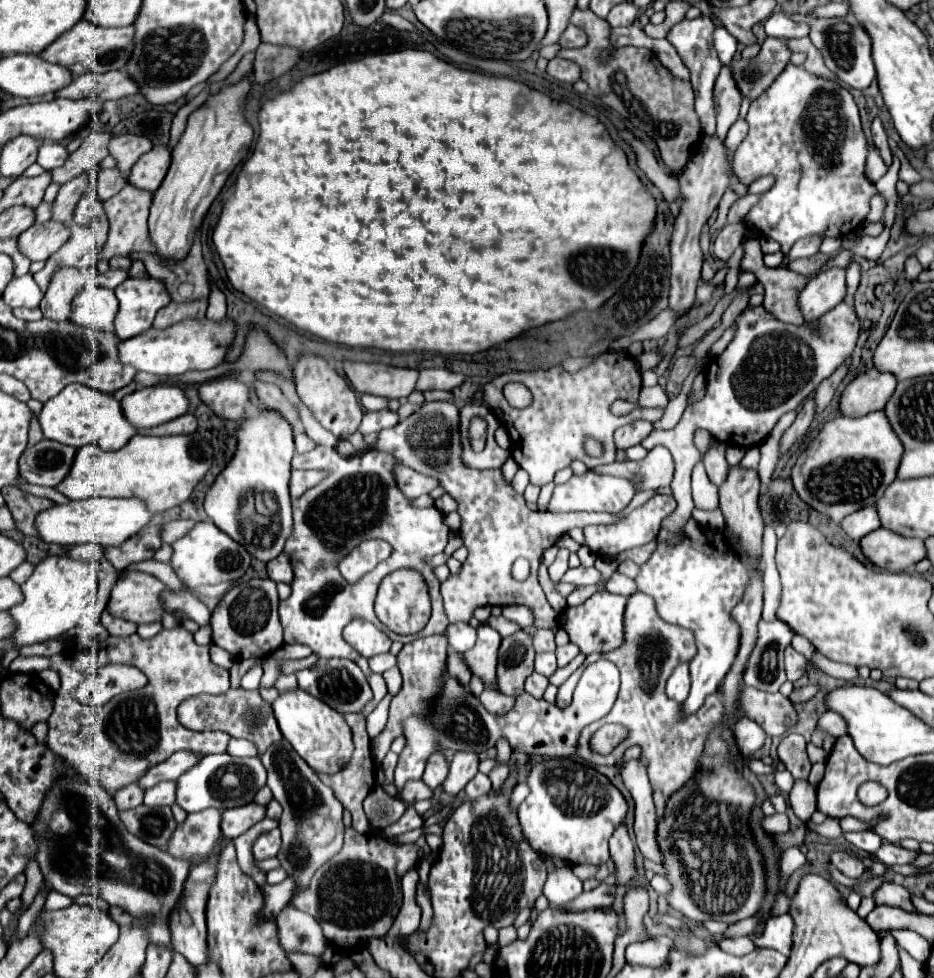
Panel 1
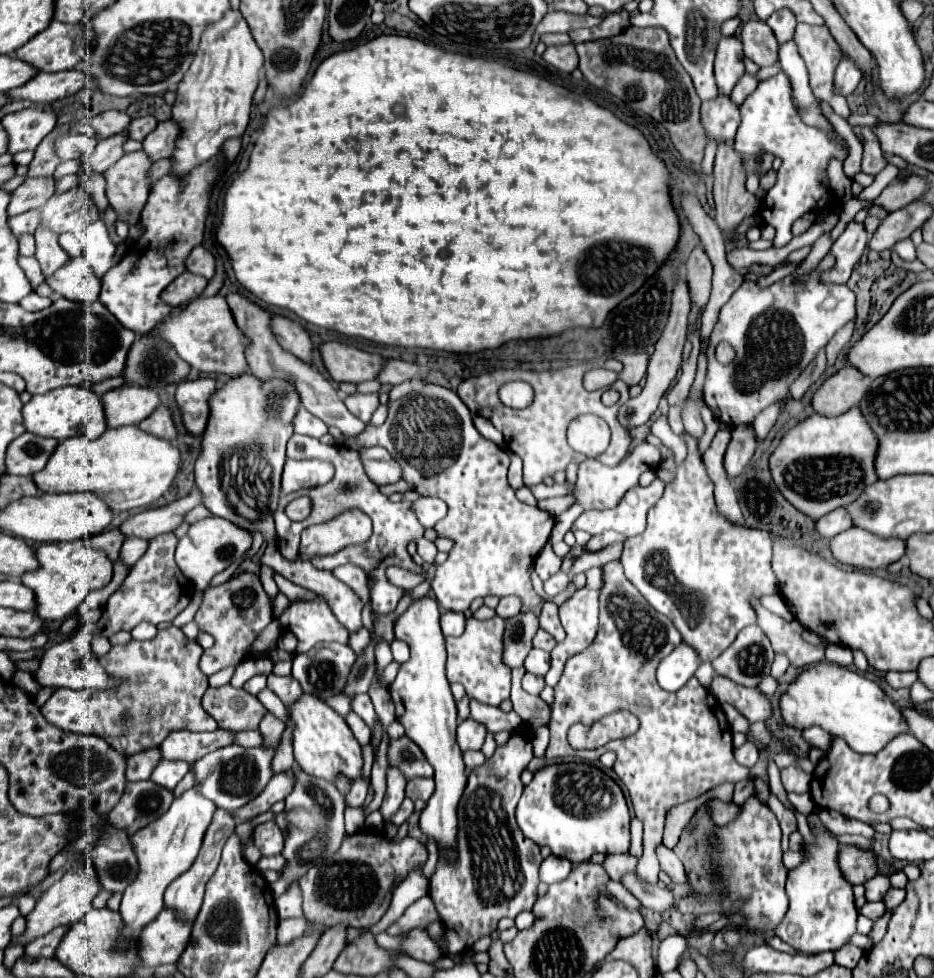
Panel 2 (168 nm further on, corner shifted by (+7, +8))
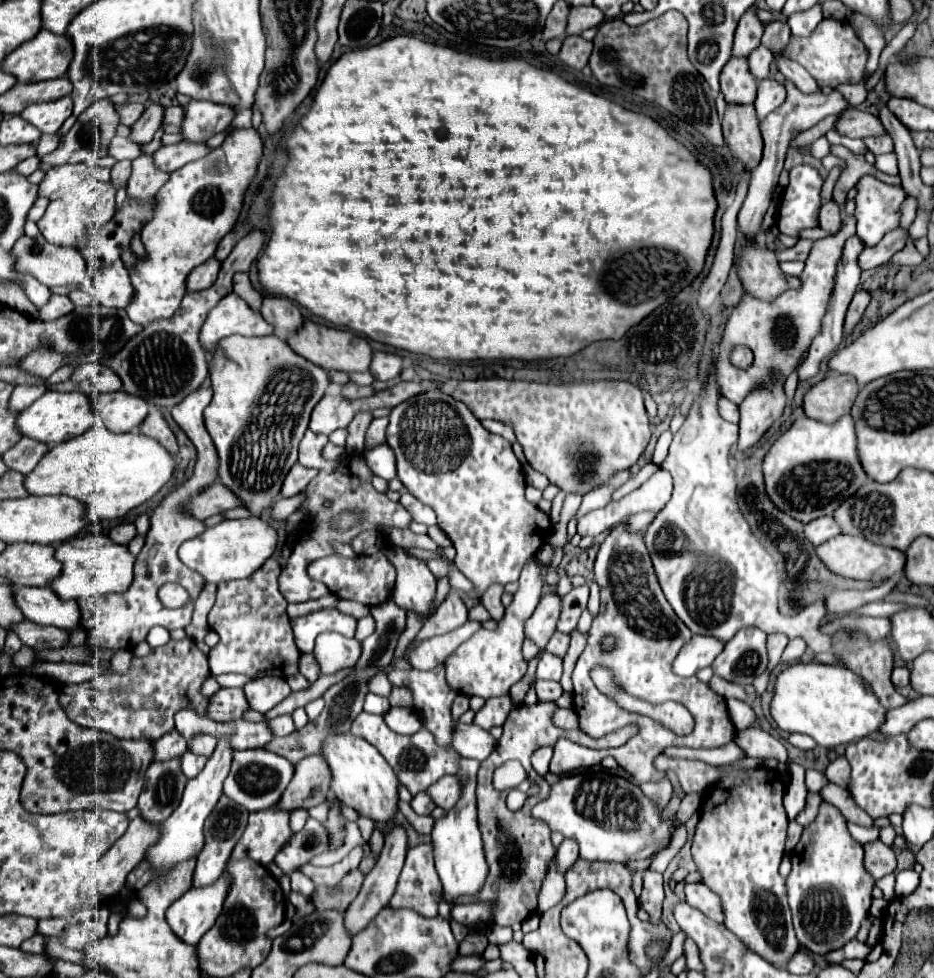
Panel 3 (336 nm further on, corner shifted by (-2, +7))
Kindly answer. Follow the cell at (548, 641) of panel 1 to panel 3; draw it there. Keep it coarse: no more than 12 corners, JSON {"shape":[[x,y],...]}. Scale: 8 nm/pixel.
{"shape":[[555,631],[545,651],[563,657],[569,649],[569,635]]}

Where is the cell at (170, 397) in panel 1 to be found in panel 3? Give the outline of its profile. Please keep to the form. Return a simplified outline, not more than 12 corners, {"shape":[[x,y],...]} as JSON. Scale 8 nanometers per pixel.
{"shape":[[99,393],[91,403],[111,433],[137,429],[149,411],[141,397]]}

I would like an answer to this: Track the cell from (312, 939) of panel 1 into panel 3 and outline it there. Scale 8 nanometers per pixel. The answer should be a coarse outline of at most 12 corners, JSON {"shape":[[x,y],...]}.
{"shape":[[333,805],[325,823],[333,849],[343,845],[345,819]]}

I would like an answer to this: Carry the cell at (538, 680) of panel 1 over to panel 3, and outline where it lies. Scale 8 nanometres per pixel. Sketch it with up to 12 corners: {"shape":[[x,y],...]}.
{"shape":[[537,681],[539,701],[557,701],[563,689],[557,681]]}

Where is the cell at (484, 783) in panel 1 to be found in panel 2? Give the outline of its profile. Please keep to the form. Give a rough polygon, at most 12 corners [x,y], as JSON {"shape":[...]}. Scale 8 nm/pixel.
{"shape":[[466,752],[466,774],[484,764],[482,752]]}

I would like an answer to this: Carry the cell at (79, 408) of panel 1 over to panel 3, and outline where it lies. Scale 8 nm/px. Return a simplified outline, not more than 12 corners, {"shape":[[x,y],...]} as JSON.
{"shape":[[45,391],[17,417],[23,437],[57,445],[101,425],[83,393]]}

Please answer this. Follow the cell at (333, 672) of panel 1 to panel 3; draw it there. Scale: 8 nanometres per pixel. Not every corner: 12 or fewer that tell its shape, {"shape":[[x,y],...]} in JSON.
{"shape":[[321,633],[313,653],[321,673],[357,663],[361,643]]}

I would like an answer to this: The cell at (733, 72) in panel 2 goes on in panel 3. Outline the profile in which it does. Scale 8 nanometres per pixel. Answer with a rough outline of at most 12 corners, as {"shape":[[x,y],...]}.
{"shape":[[757,7],[737,25],[733,55],[749,57],[759,45],[765,23]]}

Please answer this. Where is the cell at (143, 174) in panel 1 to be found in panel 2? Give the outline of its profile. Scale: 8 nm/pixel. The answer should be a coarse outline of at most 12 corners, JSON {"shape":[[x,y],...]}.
{"shape":[[160,122],[142,140],[150,162],[170,158],[178,138],[178,126]]}

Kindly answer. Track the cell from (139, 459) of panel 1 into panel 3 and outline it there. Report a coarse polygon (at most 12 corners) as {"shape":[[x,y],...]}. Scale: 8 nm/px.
{"shape":[[93,427],[51,447],[29,495],[119,519],[171,479],[143,433]]}

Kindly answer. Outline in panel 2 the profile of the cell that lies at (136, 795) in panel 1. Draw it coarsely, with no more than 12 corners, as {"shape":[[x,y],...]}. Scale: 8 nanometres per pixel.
{"shape":[[158,748],[126,760],[126,780],[148,780],[158,764]]}

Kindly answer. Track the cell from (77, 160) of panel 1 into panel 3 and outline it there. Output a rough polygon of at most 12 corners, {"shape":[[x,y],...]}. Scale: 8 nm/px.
{"shape":[[125,103],[117,111],[123,125],[133,125],[145,111],[141,103]]}

